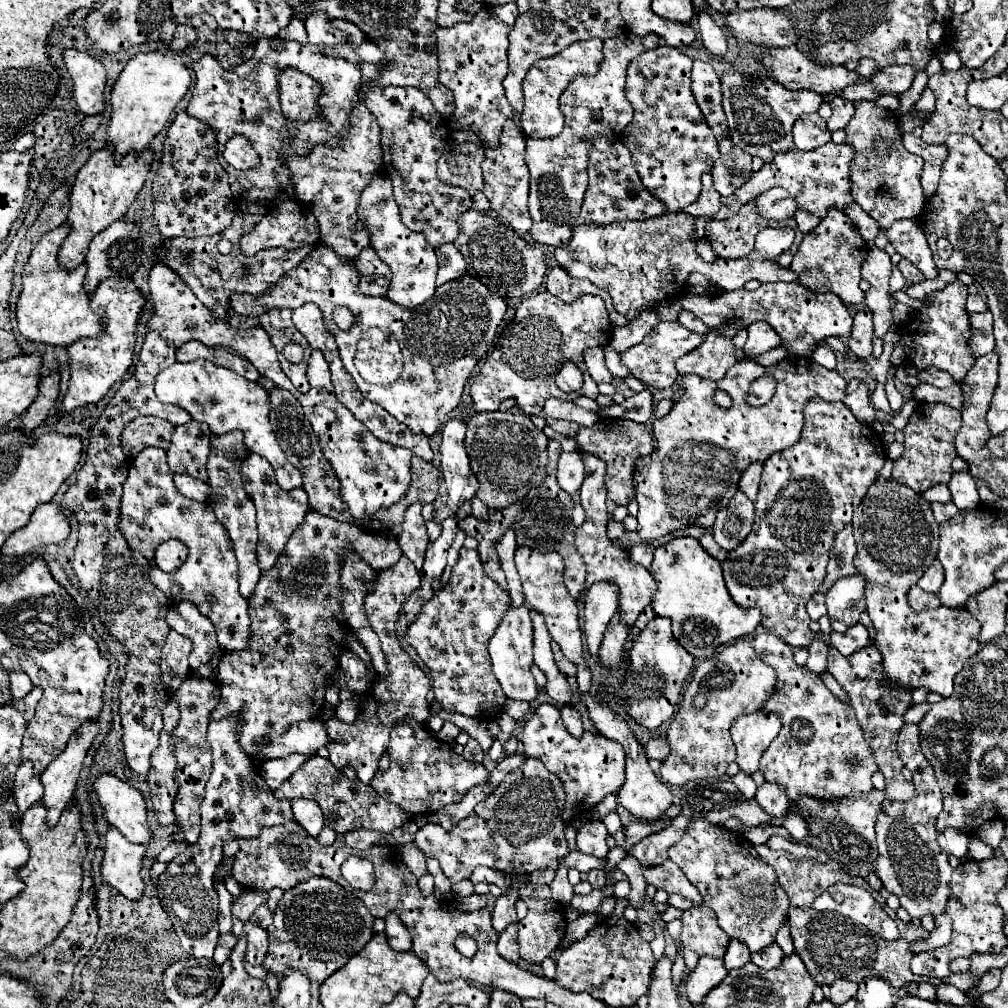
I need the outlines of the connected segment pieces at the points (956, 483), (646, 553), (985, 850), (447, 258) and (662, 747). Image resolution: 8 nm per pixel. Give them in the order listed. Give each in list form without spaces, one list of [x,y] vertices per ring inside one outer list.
[[[954,471],[952,479],[948,481],[948,489],[952,493],[952,503],[958,509],[968,511],[968,509],[976,509],[980,505],[974,477],[968,471]]]
[[[638,543],[636,547],[630,549],[630,559],[642,567],[650,567],[654,555],[654,545],[650,543]]]
[[[968,835],[968,855],[970,859],[974,861],[982,861],[982,859],[988,859],[994,855],[994,849],[992,847],[986,847],[978,835]]]
[[[452,243],[440,245],[436,249],[436,255],[438,255],[438,265],[440,265],[436,285],[444,285],[446,281],[454,281],[466,273],[466,261],[462,259],[460,251],[456,247],[452,247]]]
[[[648,741],[646,743],[646,757],[648,759],[658,759],[658,761],[664,761],[670,753],[670,747],[668,747],[668,741]]]

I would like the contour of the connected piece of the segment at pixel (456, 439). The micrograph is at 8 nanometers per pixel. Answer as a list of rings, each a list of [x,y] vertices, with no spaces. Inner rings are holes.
[[[458,419],[446,423],[442,431],[440,463],[448,491],[446,505],[456,513],[464,501],[470,501],[478,489],[478,479],[470,469],[470,459],[464,447],[466,425]]]

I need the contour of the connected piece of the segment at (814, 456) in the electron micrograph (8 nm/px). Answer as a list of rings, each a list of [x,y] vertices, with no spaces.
[[[812,399],[804,407],[804,419],[806,423],[800,441],[764,461],[758,499],[754,501],[756,523],[752,533],[740,543],[740,547],[728,551],[728,559],[722,563],[724,581],[736,605],[758,607],[762,613],[760,623],[792,647],[808,647],[812,631],[808,627],[810,615],[806,613],[806,601],[820,589],[836,535],[852,521],[854,509],[866,495],[868,487],[876,481],[886,459],[880,435],[872,427],[858,423],[842,401],[830,403]]]

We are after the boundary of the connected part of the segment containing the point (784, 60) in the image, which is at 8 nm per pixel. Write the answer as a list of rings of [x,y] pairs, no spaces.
[[[796,45],[792,47],[782,47],[782,49],[768,49],[768,53],[764,53],[762,65],[778,79],[778,83],[782,83],[786,89],[794,91],[794,89],[812,89],[820,95],[832,93],[832,91],[842,91],[846,85],[854,85],[858,83],[858,73],[848,71],[846,67],[822,67],[816,65],[812,61],[808,61]]]

